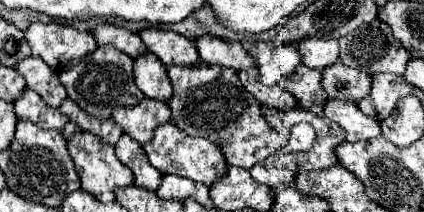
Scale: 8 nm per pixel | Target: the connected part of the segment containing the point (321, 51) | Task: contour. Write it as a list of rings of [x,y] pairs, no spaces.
[[[307,38],[299,42],[299,54],[303,64],[323,70],[339,60],[339,44],[337,40],[323,40],[323,38]]]

